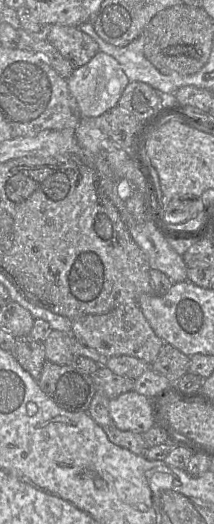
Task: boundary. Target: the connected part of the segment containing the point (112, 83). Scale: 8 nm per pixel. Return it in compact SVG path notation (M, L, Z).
M100 51L89 62L75 68L67 78L68 89L76 100L82 118L85 119L95 119L118 106L122 92L129 82L118 61Z

